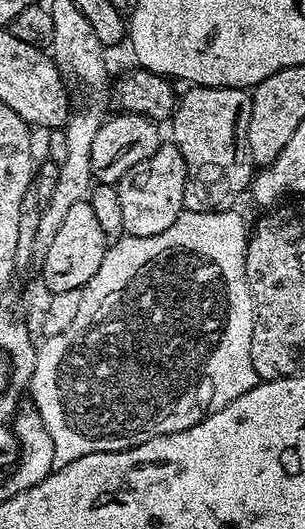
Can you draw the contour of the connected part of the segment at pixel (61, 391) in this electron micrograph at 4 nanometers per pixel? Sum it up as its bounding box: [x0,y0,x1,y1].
[31,208,259,468]

